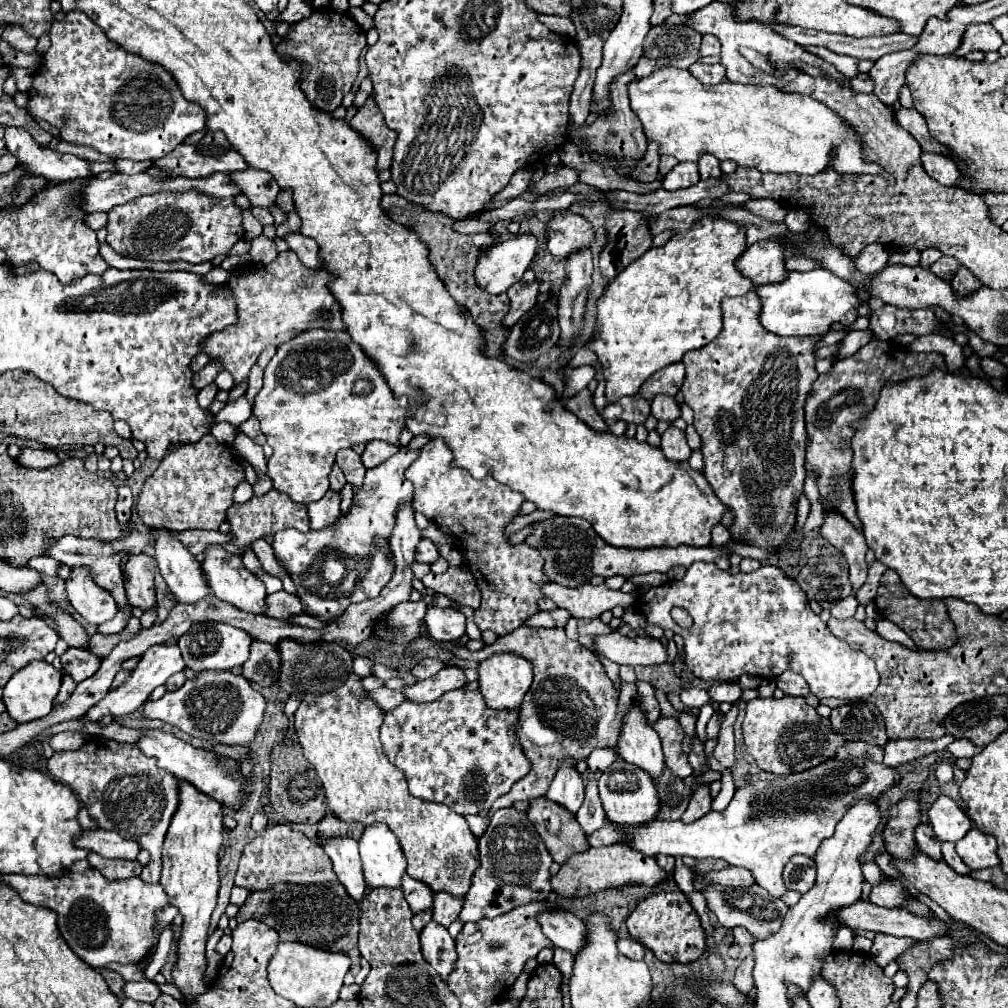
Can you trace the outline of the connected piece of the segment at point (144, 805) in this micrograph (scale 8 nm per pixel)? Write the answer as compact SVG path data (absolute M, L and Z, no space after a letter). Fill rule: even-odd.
M90 737L76 751L56 751L46 767L56 781L72 789L98 827L116 831L150 853L150 863L144 865L140 877L156 883L162 867L162 841L178 805L178 779L156 767L156 759L142 755L138 747L104 737Z

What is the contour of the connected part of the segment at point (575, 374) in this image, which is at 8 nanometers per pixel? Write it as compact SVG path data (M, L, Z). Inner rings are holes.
M592 365L576 367L576 369L564 367L564 371L566 371L566 391L564 391L564 397L572 397L578 391L582 391L594 379L594 373L596 373L596 369Z

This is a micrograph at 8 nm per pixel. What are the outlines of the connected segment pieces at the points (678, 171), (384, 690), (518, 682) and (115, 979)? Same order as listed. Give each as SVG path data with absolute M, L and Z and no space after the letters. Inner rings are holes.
M678 163L668 171L668 175L662 179L662 187L668 191L692 187L694 183L700 181L698 175L698 163Z
M381 687L368 693L370 697L376 699L376 703L384 709L385 712L392 711L398 707L404 701L404 695L400 691L389 689L387 687Z
M494 653L476 671L480 693L494 709L518 709L532 683L532 663L516 653Z
M100 969L100 975L106 979L110 991L118 997L118 999L124 999L124 993L122 993L122 985L124 985L124 979L120 973L112 971L112 969Z

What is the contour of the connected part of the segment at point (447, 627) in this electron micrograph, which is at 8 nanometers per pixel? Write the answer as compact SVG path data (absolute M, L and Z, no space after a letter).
M430 607L426 611L426 631L434 641L460 639L466 631L466 617L452 607Z

